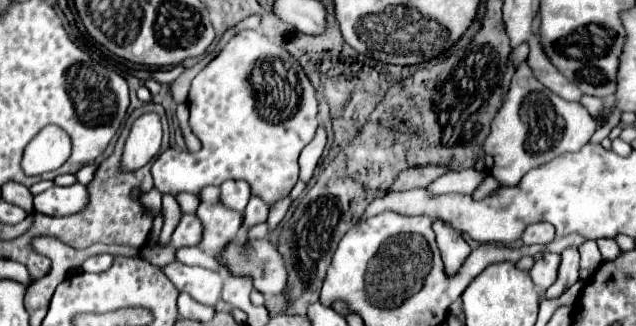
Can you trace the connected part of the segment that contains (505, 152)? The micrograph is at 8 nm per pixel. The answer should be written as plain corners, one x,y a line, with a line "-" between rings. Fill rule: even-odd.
523,61
511,79
505,105
495,117
491,135
485,141
485,165
501,185
515,185
527,171
541,167
567,151
579,151
595,129
597,121
581,103
569,103
553,91
547,91
547,87
531,75
527,61

